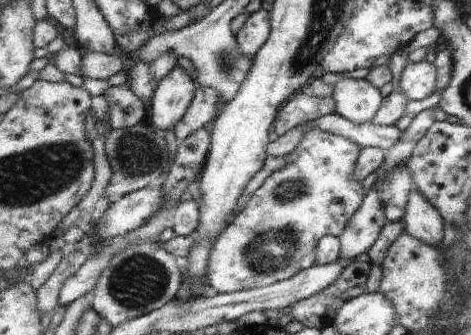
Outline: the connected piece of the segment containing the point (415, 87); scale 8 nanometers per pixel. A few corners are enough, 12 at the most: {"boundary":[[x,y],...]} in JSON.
{"boundary":[[408,63],[400,86],[412,101],[430,97],[438,66]]}

